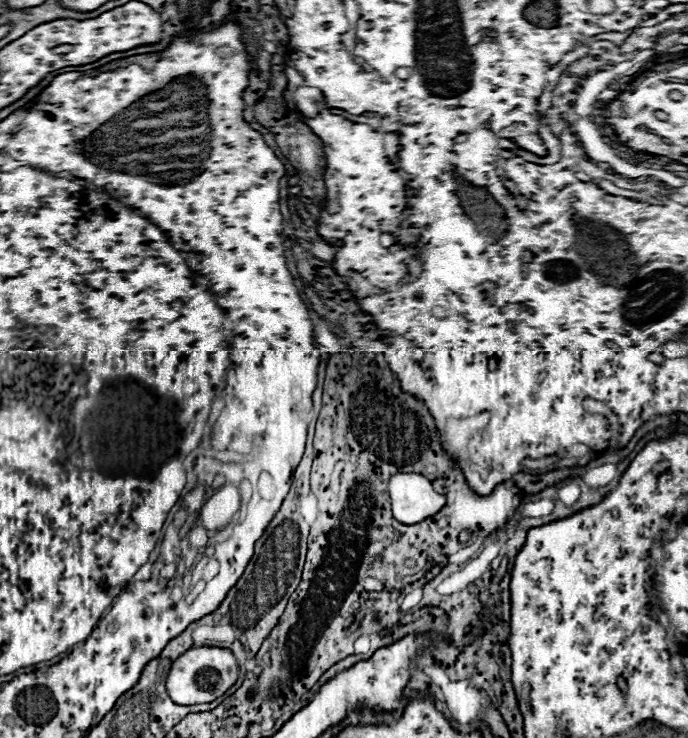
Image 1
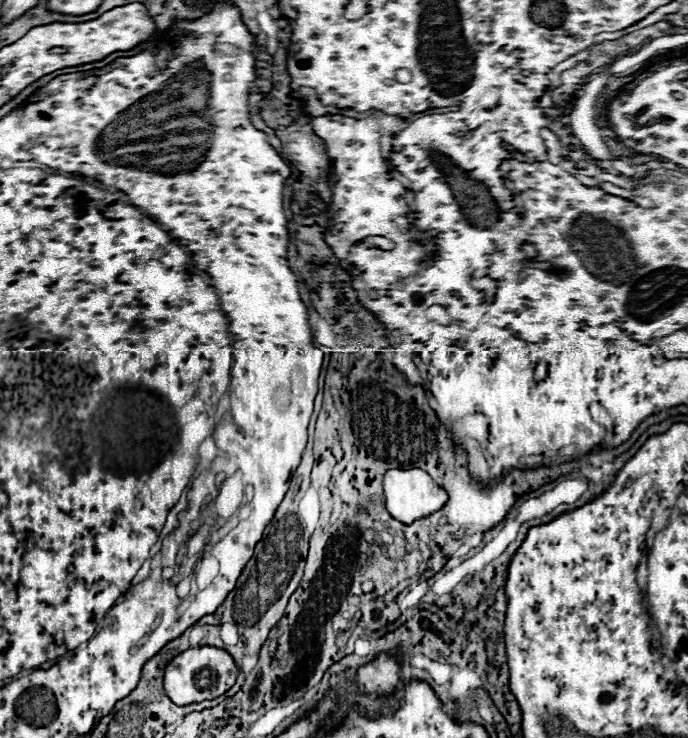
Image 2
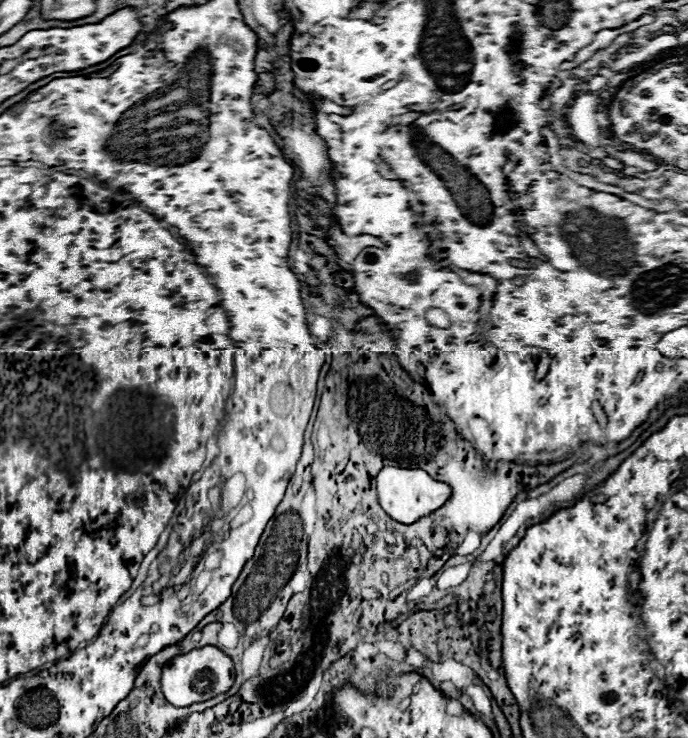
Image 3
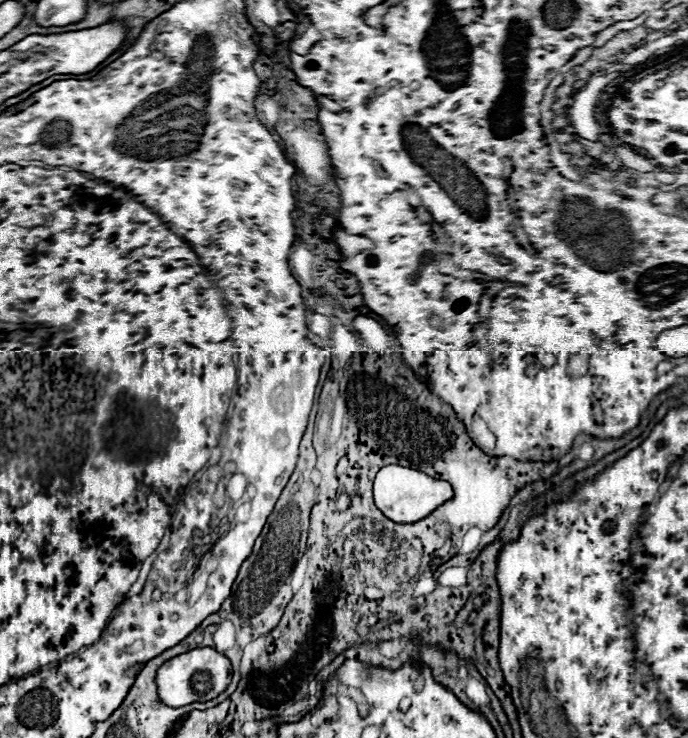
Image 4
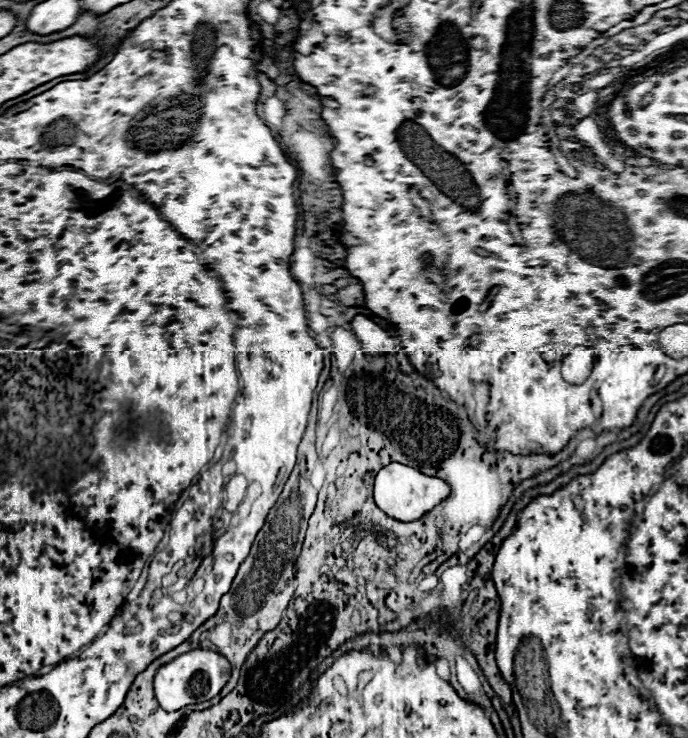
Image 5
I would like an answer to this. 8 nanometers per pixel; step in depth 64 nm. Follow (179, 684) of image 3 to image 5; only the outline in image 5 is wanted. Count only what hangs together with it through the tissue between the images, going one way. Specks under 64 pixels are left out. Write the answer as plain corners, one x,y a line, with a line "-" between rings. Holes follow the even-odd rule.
192,650
160,666
154,676
154,694
162,708
180,710
188,704
200,704
220,694
230,680
230,662
214,650

